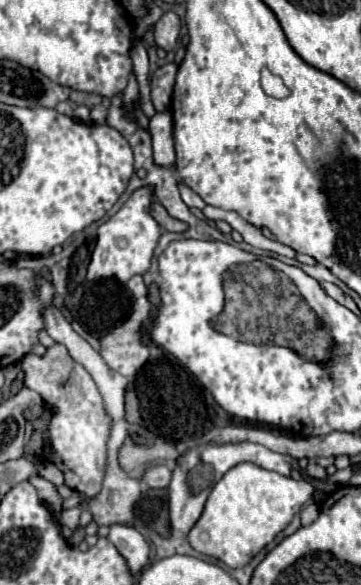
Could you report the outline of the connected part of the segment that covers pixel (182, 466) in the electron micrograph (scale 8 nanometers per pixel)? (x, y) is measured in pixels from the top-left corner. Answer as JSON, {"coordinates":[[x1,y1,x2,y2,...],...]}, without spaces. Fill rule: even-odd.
{"coordinates":[[238,443,238,445,198,445,194,449,190,449,186,455,182,455,178,459,178,465,172,473,172,483,168,487,170,491,170,523,172,529,178,529,182,533,188,533,192,529,192,525,200,519,206,497,212,491,212,485,234,465,238,463,256,463,264,469,276,471,280,475,290,477,292,471,292,457,282,455,282,453,274,453,270,449,266,449,264,445,258,443],[214,477,214,479,212,479]]}

